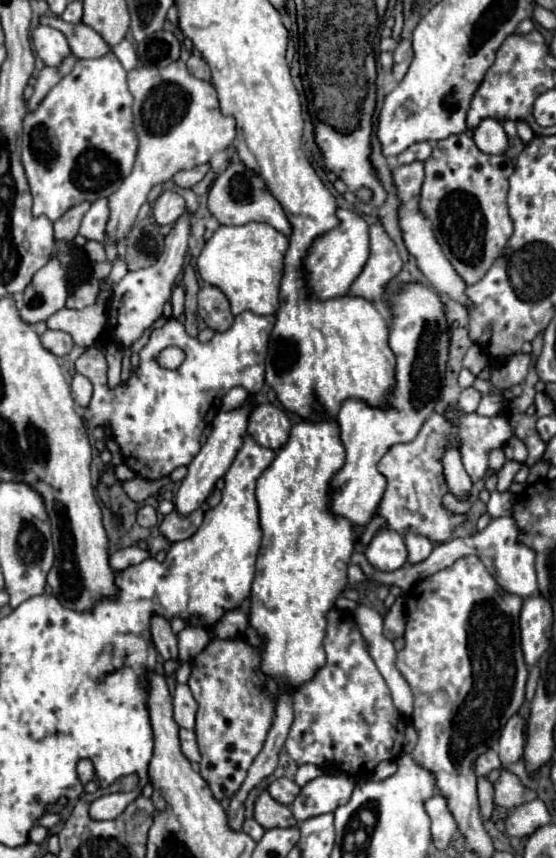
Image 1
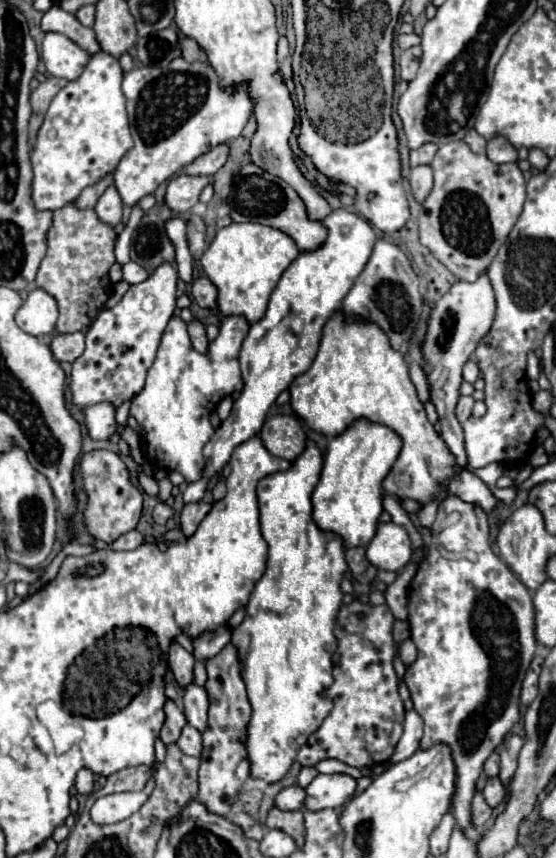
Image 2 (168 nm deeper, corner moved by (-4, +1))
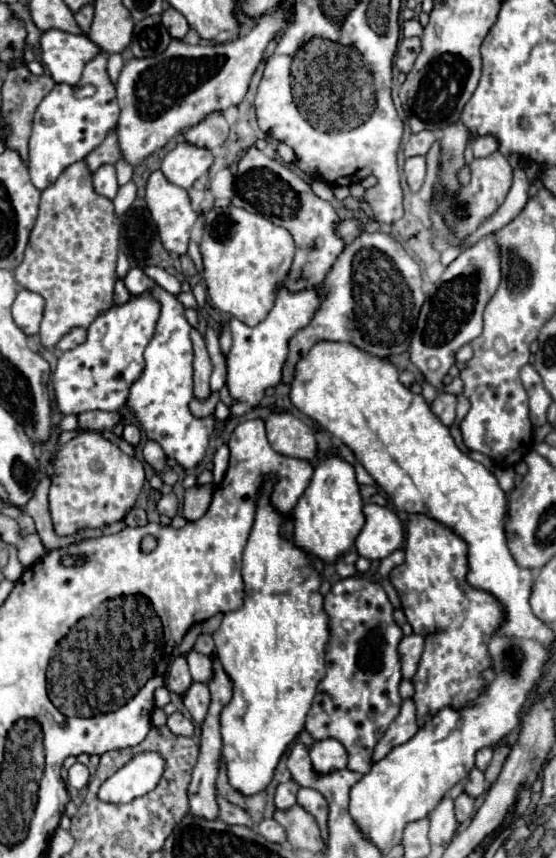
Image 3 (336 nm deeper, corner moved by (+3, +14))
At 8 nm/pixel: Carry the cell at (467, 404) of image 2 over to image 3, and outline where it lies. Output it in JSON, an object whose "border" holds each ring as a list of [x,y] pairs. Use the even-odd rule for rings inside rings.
{"border":[[[439,393],[435,397],[435,401],[431,403],[431,411],[437,419],[441,419],[443,425],[451,427],[455,421],[455,405],[457,405],[457,397],[455,395],[447,395],[447,393]]]}

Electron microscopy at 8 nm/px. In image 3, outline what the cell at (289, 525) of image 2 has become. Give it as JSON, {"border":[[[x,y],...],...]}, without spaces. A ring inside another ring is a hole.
{"border":[[[267,481],[261,489],[255,525],[243,553],[243,607],[239,611],[225,613],[221,627],[213,633],[215,655],[223,671],[233,681],[233,697],[221,711],[221,755],[227,763],[229,785],[241,795],[255,795],[271,783],[273,771],[281,755],[285,753],[289,743],[295,741],[301,733],[317,685],[325,677],[325,643],[329,639],[329,623],[323,611],[323,595],[319,593],[319,575],[315,569],[311,569],[307,553],[279,535],[283,515],[269,505],[269,491],[271,483]]]}

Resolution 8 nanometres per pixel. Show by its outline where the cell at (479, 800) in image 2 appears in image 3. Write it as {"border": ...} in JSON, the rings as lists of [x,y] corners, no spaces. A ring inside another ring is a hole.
{"border":[[[461,793],[461,795],[455,799],[455,819],[457,819],[457,823],[459,823],[459,825],[465,825],[465,823],[471,819],[473,811],[475,811],[475,807],[473,807],[473,797]]]}

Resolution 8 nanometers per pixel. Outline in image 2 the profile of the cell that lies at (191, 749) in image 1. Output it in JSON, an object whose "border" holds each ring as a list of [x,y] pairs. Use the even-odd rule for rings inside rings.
{"border":[[[190,724],[184,726],[182,730],[182,736],[178,740],[178,748],[184,752],[184,754],[190,754],[190,756],[200,756],[202,754],[202,736],[198,730],[194,730]]]}

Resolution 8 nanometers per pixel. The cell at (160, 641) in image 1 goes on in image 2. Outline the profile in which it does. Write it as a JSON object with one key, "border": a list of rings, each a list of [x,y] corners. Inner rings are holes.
{"border":[[[178,642],[170,644],[168,650],[168,664],[174,672],[174,678],[180,686],[188,686],[192,682],[192,668],[194,668],[194,656],[184,650]]]}

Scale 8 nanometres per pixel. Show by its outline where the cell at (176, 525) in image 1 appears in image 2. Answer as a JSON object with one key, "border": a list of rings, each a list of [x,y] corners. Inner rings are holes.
{"border":[[[196,502],[196,504],[186,504],[180,512],[180,528],[184,532],[184,536],[192,536],[198,528],[198,524],[202,522],[202,518],[210,512],[210,504],[206,502]]]}

